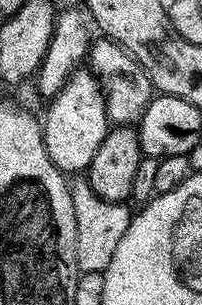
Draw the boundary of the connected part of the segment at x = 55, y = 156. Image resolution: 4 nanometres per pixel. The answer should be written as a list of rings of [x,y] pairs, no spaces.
[[[80,68],[71,74],[61,92],[55,94],[46,105],[47,115],[42,115],[41,125],[49,160],[71,176],[75,176],[78,170],[86,171],[109,131],[107,97],[103,94],[99,79],[90,69]]]

